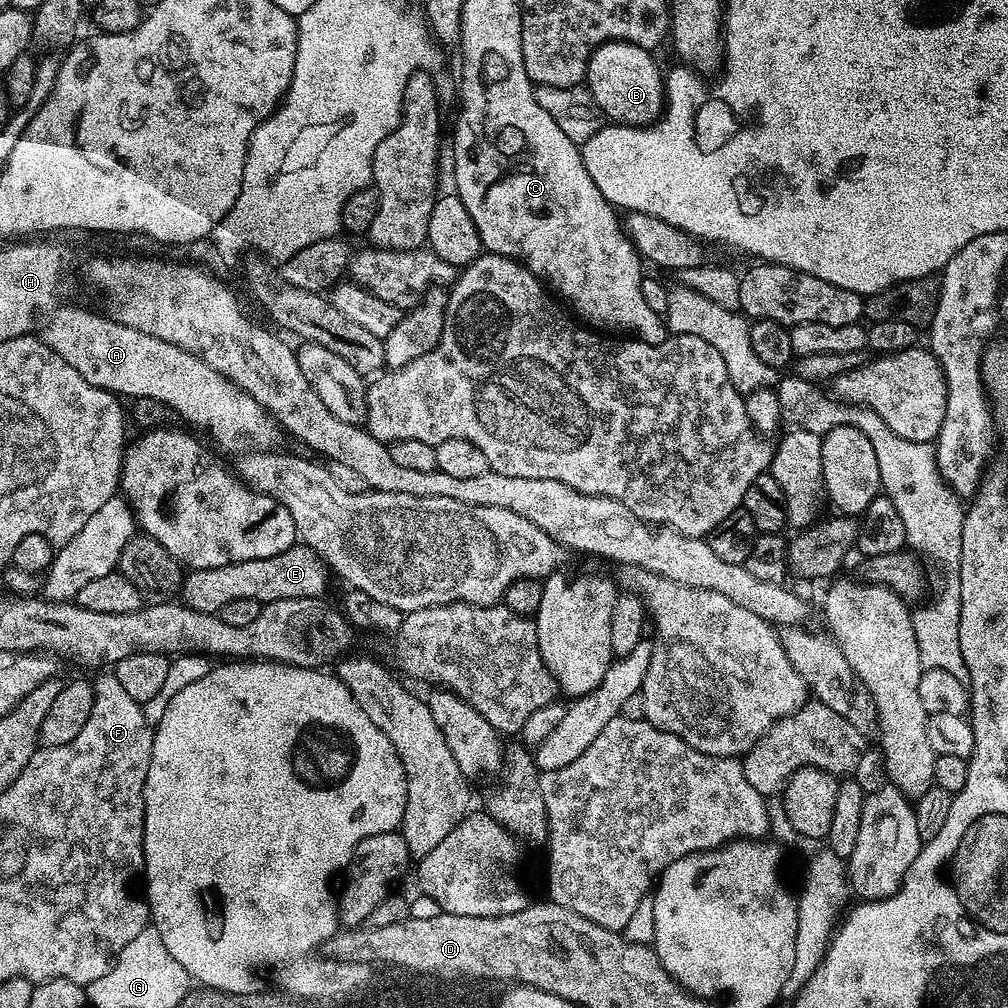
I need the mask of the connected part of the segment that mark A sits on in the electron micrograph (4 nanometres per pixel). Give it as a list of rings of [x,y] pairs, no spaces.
[[[57,306],[51,309],[48,318],[42,324],[44,344],[70,362],[90,386],[115,392],[121,398],[136,396],[137,401],[153,400],[163,407],[165,404],[186,423],[205,428],[228,452],[270,452],[277,447],[282,429],[275,418],[233,380],[218,374],[214,366],[206,366],[202,358],[170,342],[162,342],[162,338],[120,324],[111,315],[98,316],[86,308]]]

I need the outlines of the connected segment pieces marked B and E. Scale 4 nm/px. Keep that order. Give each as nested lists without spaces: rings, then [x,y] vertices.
[[[611,40],[593,50],[592,57],[588,59],[586,87],[594,98],[594,102],[599,106],[601,113],[611,123],[647,128],[648,125],[655,124],[660,119],[664,111],[665,77],[662,75],[662,68],[660,72],[659,62],[652,56],[655,55],[649,49],[621,40]]]
[[[297,542],[290,550],[274,554],[274,558],[258,558],[250,562],[189,571],[180,585],[178,596],[187,608],[219,614],[222,606],[226,606],[226,602],[234,602],[234,598],[254,598],[261,605],[266,605],[286,598],[323,597],[323,592],[328,588],[328,576],[330,569],[322,557],[307,544]]]

